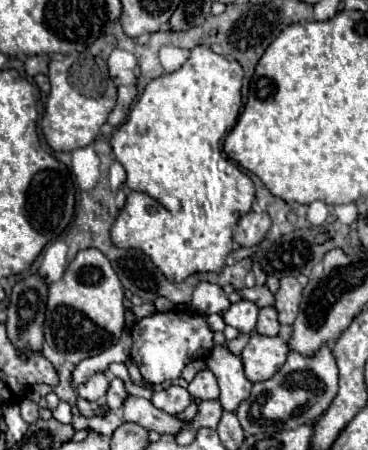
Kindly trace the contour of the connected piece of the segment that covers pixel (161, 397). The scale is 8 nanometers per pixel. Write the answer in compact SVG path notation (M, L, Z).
M166 386L166 388L160 388L152 394L150 402L158 408L158 410L164 410L168 414L180 414L188 408L190 404L190 394L186 388L182 386Z

